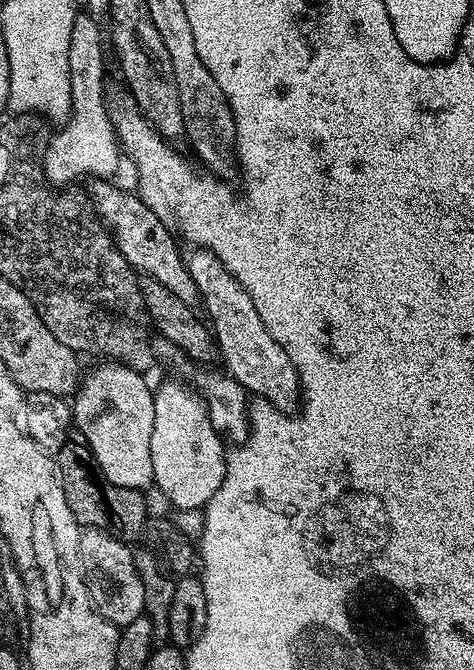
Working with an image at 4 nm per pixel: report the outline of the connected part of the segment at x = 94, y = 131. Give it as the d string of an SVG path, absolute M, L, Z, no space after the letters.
M78 10L75 14L74 25L71 27L71 36L70 36L70 46L67 47L67 68L68 68L68 77L70 78L70 86L71 86L71 102L72 102L72 110L69 113L68 119L59 127L61 128L57 133L56 131L49 137L48 145L44 150L44 157L42 159L43 162L43 170L45 180L51 184L53 187L62 188L65 187L66 184L78 177L80 177L83 173L86 173L87 177L95 178L95 179L111 179L115 177L115 173L118 170L118 166L120 164L120 160L122 161L120 155L120 147L119 140L116 138L116 130L113 126L111 111L109 110L108 105L106 106L106 102L104 100L104 78L106 76L104 72L104 68L106 66L106 60L104 58L104 44L106 48L106 40L102 38L102 32L99 26L100 22L97 17L90 15L90 13Z

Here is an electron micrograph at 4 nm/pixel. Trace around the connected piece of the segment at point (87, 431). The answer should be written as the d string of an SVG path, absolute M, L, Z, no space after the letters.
M115 361L97 363L94 370L83 375L72 400L73 425L83 436L83 441L94 453L100 469L110 482L128 489L145 491L153 485L153 456L150 454L150 437L154 428L155 393L149 388L147 377L133 368L118 364Z

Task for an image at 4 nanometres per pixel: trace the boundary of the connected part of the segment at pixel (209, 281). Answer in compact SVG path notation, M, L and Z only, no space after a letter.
M192 250L192 253L187 253L186 263L190 278L194 278L194 286L200 292L202 305L208 311L207 319L228 375L234 377L244 391L253 397L269 400L281 410L295 409L302 396L300 379L286 350L282 350L282 346L270 338L270 330L266 330L254 302L250 302L250 294L246 294L241 284L225 272L216 257L207 251Z

